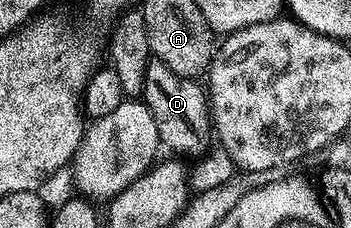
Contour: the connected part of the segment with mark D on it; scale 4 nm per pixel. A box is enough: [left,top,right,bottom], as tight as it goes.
[142,59,213,157]

